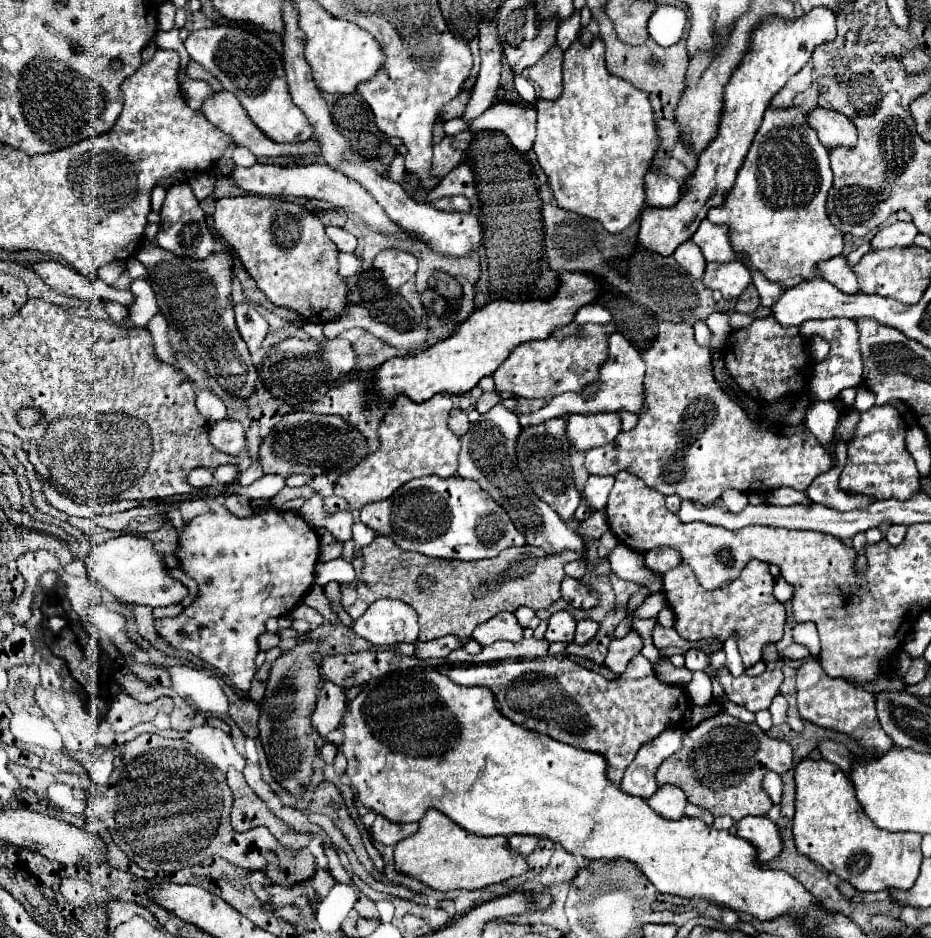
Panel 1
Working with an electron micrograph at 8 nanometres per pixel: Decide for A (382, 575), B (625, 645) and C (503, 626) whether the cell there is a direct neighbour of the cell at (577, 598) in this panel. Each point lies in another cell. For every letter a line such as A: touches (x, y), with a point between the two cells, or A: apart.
A: touches (559, 586)
B: apart
C: apart

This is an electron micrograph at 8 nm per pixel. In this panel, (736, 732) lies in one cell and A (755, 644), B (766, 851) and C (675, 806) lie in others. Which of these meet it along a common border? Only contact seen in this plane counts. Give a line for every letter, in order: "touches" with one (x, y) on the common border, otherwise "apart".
A: apart
B: touches (751, 815)
C: touches (676, 786)

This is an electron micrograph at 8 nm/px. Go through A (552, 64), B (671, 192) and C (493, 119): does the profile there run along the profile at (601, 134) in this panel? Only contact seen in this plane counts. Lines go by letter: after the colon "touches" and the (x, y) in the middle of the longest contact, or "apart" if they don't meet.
A: touches (561, 83)
B: touches (644, 187)
C: touches (535, 124)

